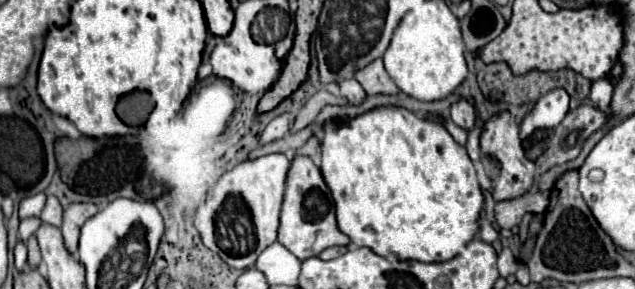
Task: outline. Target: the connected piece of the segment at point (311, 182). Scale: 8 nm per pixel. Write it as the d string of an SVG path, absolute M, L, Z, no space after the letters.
M302 155L294 157L292 165L288 169L286 193L284 193L282 213L280 213L278 241L290 253L294 253L300 261L316 257L326 247L348 245L350 243L350 239L336 227L336 217L334 217L334 209L332 209L328 187L324 185L320 169L312 163L310 157L302 157Z

